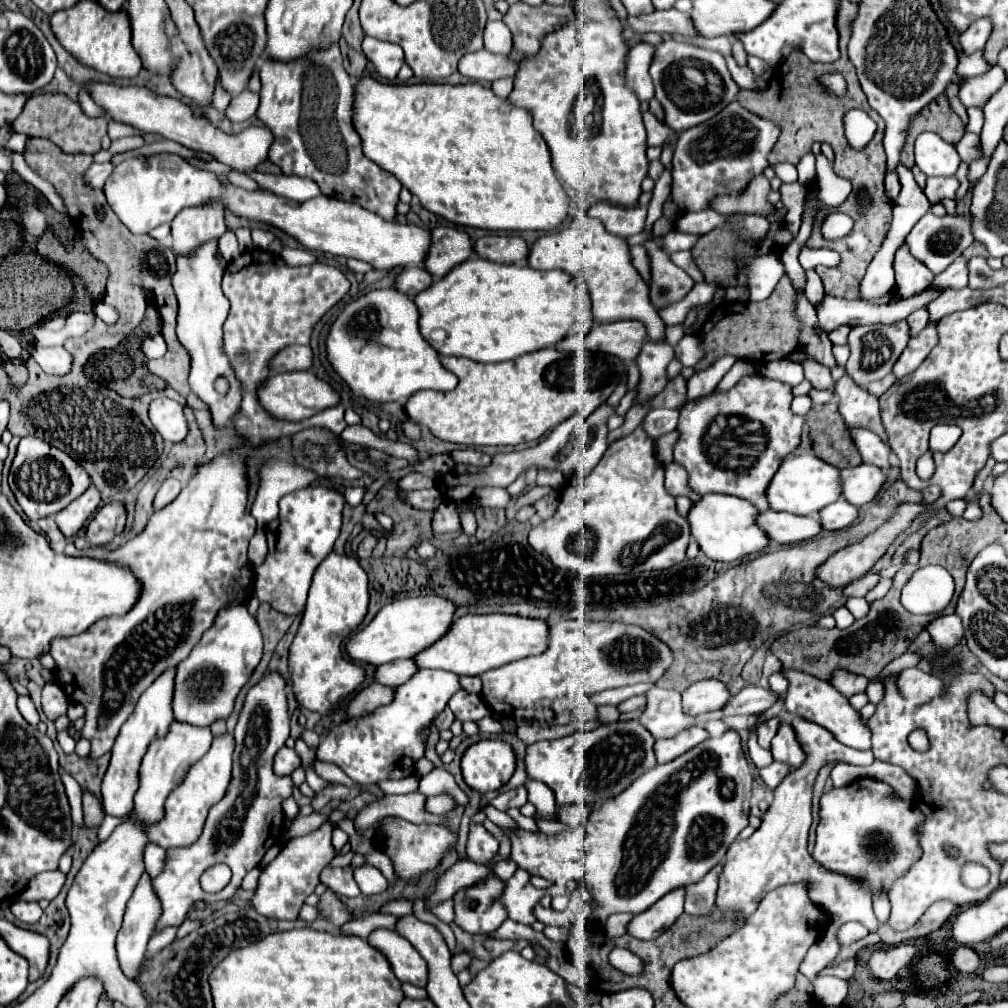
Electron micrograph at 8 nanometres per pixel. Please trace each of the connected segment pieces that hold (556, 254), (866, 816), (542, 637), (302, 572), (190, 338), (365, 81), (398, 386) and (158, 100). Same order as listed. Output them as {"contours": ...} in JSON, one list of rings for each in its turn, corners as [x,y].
{"contours":[[[[579,215],[567,227],[539,237],[529,247],[527,265],[531,269],[541,269],[541,271],[561,269],[567,275],[571,275],[575,285],[585,285],[591,297],[591,311],[595,323],[635,319],[645,323],[647,335],[651,339],[657,341],[665,337],[665,325],[659,313],[649,303],[647,283],[631,265],[629,245],[625,243],[623,237],[607,233],[601,221],[591,219],[587,215]]],[[[857,779],[847,787],[831,789],[829,793],[825,793],[819,801],[821,821],[817,827],[813,859],[831,871],[847,873],[851,877],[859,875],[859,877],[869,879],[873,889],[881,887],[883,891],[889,891],[891,881],[895,881],[895,877],[899,877],[903,871],[907,871],[921,857],[915,827],[919,825],[919,821],[923,821],[923,815],[919,813],[919,809],[913,809],[911,801],[893,799],[891,793],[893,793],[893,789],[887,783],[881,783],[875,779]]],[[[465,615],[457,617],[449,631],[419,651],[413,661],[419,669],[443,669],[455,675],[481,675],[487,669],[495,669],[499,665],[523,659],[527,655],[543,653],[547,643],[547,623],[539,619],[525,619],[519,615]]],[[[305,487],[301,491],[285,495],[279,501],[281,513],[277,527],[277,543],[273,545],[263,565],[255,569],[255,589],[259,601],[269,603],[271,609],[283,615],[303,613],[311,577],[317,565],[331,553],[333,543],[339,537],[343,505],[343,497],[337,491],[329,491],[325,487]]],[[[209,241],[203,249],[199,249],[199,253],[195,253],[195,257],[191,257],[191,261],[177,257],[177,273],[173,279],[179,301],[177,337],[191,357],[189,385],[191,391],[207,405],[215,429],[233,425],[243,399],[243,385],[235,377],[235,371],[223,351],[223,323],[229,313],[229,301],[221,289],[225,267],[225,261],[217,255],[217,241]]],[[[363,73],[357,83],[355,83],[355,97],[353,97],[353,127],[359,133],[363,141],[363,153],[377,163],[381,169],[387,173],[393,173],[399,183],[409,189],[413,195],[419,197],[421,205],[439,215],[445,217],[447,221],[463,227],[477,227],[477,229],[487,229],[487,231],[549,231],[561,225],[561,221],[567,215],[567,195],[561,187],[561,183],[555,177],[553,165],[551,165],[551,155],[547,149],[545,139],[533,129],[531,117],[525,109],[517,109],[511,105],[507,99],[497,97],[491,89],[481,87],[479,83],[465,83],[465,85],[435,85],[435,83],[417,83],[417,85],[395,85],[395,83],[383,83],[373,79],[369,73]]],[[[375,289],[345,305],[345,309],[339,313],[339,317],[333,321],[329,329],[329,335],[325,339],[325,349],[331,367],[349,385],[353,395],[363,397],[375,405],[383,405],[391,401],[405,403],[413,393],[423,389],[435,389],[435,391],[455,389],[457,377],[447,369],[443,369],[439,353],[427,341],[423,341],[417,329],[417,317],[419,315],[413,299],[395,289]]],[[[93,83],[89,89],[91,89],[93,101],[99,103],[111,119],[119,123],[127,123],[143,133],[157,133],[163,139],[177,141],[187,149],[209,153],[219,163],[225,163],[231,169],[237,169],[243,173],[257,169],[257,165],[261,165],[267,159],[267,151],[273,143],[273,133],[265,125],[249,125],[239,133],[227,135],[225,131],[217,129],[207,117],[195,115],[189,109],[189,105],[185,105],[183,101],[155,95],[147,87],[117,87],[117,85]]]]}

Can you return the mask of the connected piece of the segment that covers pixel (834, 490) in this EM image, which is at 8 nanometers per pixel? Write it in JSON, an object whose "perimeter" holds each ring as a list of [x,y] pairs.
{"perimeter":[[[811,451],[789,455],[783,459],[775,477],[767,485],[765,497],[767,497],[769,509],[773,509],[773,511],[787,511],[793,515],[815,515],[821,507],[825,507],[841,497],[839,469],[821,461]]]}

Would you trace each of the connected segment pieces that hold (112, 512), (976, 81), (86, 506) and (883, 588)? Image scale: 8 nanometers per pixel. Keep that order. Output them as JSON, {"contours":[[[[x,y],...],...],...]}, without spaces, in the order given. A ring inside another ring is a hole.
{"contours":[[[[123,503],[103,505],[87,525],[87,541],[91,547],[101,547],[119,535],[125,527]]],[[[995,65],[989,73],[967,79],[959,90],[959,99],[966,108],[971,107],[971,105],[983,107],[987,97],[991,93],[995,93],[1005,79],[1007,79],[1005,71]]],[[[91,485],[81,497],[77,497],[71,505],[67,505],[61,513],[55,515],[55,521],[61,533],[65,537],[73,537],[85,525],[85,521],[97,511],[99,501],[101,501],[99,489]]],[[[881,579],[879,583],[865,596],[865,599],[871,603],[871,601],[881,599],[887,594],[892,586],[891,579]]]]}

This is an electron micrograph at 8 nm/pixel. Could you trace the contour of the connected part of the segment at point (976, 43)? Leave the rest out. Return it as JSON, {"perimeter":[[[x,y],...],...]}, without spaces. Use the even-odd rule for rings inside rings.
{"perimeter":[[[981,17],[981,19],[973,21],[971,27],[963,33],[963,37],[959,37],[959,43],[961,43],[963,51],[973,53],[977,49],[983,49],[991,31],[993,31],[993,23],[991,23],[989,17]]]}

